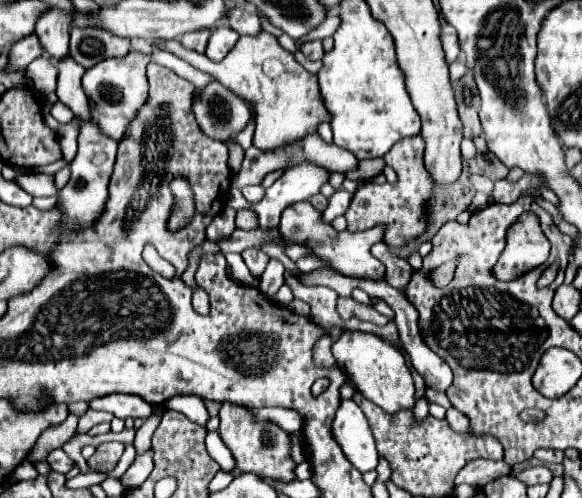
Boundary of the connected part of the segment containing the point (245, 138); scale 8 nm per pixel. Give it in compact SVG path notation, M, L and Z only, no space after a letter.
M251 118L251 122L245 126L243 132L235 136L235 140L239 140L239 144L247 150L249 146L253 146L253 132L255 132L255 118Z

